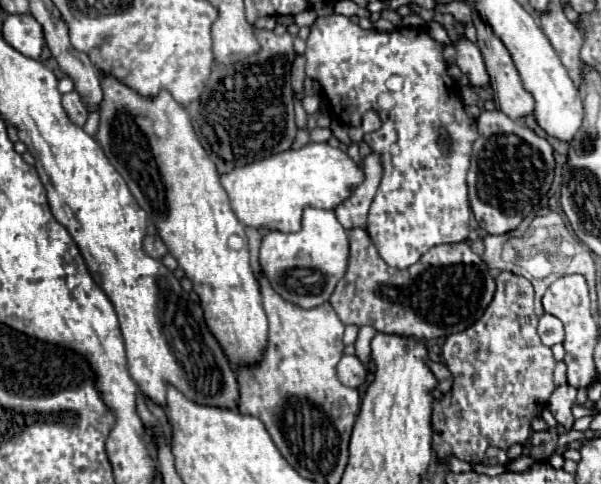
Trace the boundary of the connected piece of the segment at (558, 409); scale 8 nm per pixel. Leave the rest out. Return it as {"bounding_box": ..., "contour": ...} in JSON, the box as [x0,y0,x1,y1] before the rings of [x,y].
{"bounding_box":[549,383,577,429],"contour":[[[566,383],[557,387],[553,395],[549,397],[549,411],[555,415],[559,425],[563,425],[565,429],[571,429],[575,421],[571,415],[571,405],[575,403],[575,395],[577,395],[577,389]]]}

